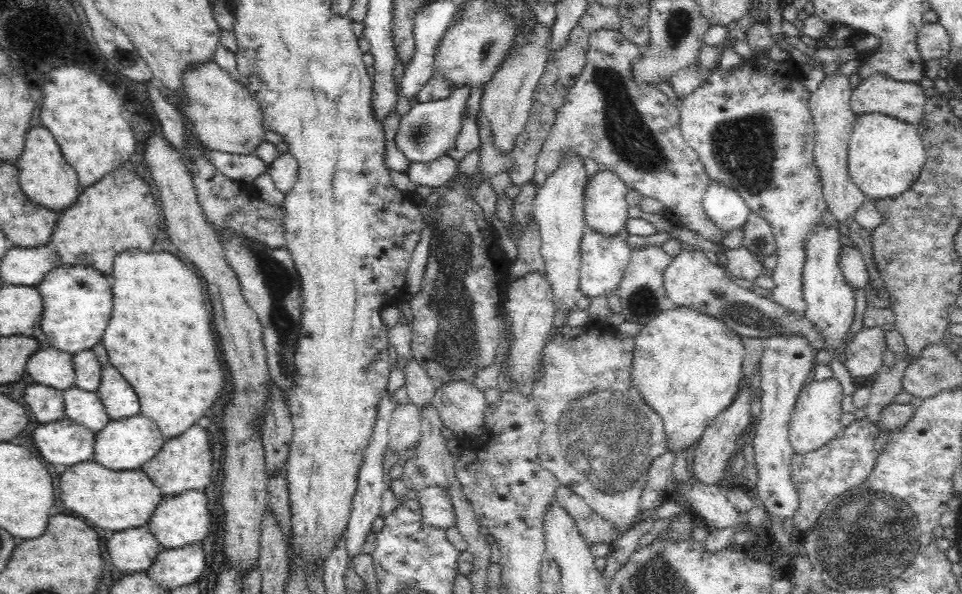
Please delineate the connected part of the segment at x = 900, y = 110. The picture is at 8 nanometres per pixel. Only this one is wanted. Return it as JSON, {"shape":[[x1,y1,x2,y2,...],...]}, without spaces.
{"shape":[[876,73,861,80,859,86,851,94,850,104,856,116,864,113,885,113,905,123,918,126,924,116,926,99,924,89,918,83,900,82,892,77]]}

